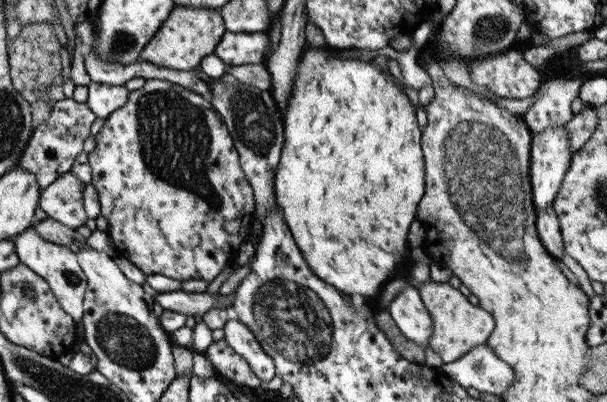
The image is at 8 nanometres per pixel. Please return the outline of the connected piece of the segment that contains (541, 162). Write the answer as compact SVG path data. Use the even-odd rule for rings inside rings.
M548 127L542 133L533 134L530 147L530 183L532 188L533 205L538 208L547 208L552 205L558 193L562 180L571 163L569 133L562 127L554 129Z

